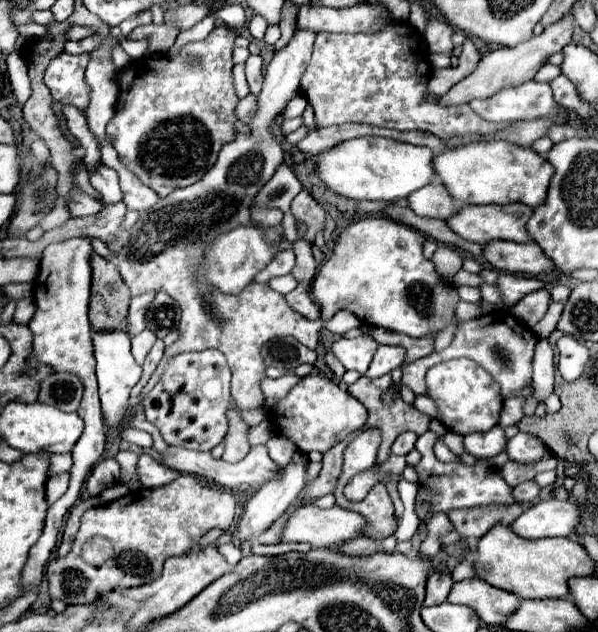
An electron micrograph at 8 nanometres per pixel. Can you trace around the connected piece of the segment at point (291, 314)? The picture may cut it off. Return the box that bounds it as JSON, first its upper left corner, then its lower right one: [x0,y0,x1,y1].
[113,29,323,409]

